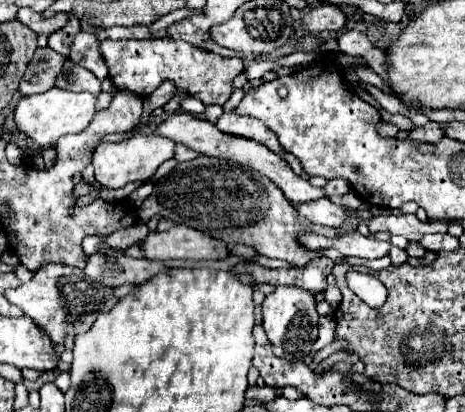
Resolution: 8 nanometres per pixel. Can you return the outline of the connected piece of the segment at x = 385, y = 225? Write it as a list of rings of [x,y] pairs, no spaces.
[[[377,215],[367,221],[371,233],[389,231],[391,235],[403,235],[409,241],[421,241],[427,233],[447,233],[443,221],[419,221],[415,215]]]

